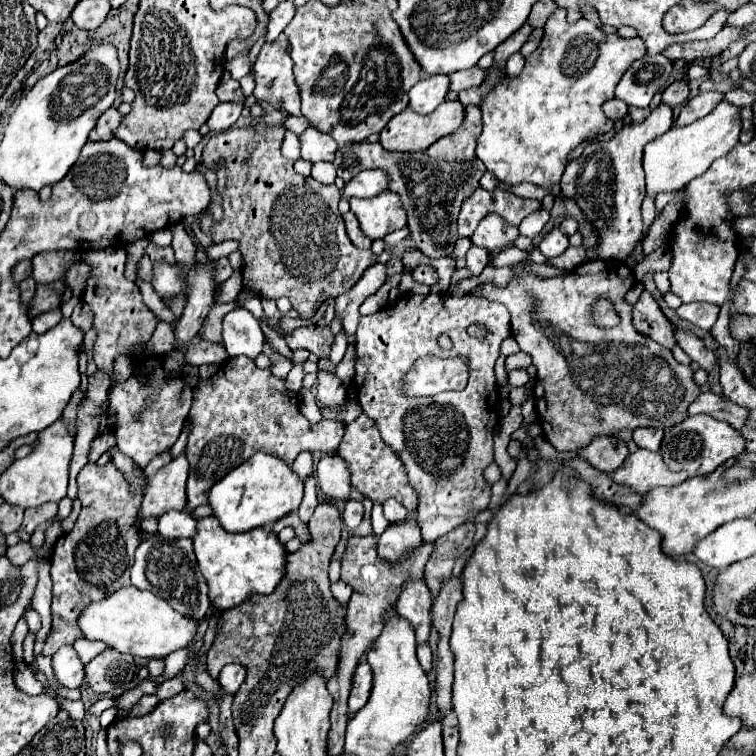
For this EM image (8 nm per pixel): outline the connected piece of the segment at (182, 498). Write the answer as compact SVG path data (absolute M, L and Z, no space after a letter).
M184 454L174 458L162 470L158 470L148 482L138 518L160 518L168 510L186 508L186 478L188 478L188 460Z

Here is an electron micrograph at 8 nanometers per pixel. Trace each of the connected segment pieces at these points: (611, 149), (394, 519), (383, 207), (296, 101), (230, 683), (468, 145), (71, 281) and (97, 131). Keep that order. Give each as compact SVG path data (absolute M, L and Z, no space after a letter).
M660 104L644 122L626 124L612 140L608 142L590 142L584 152L572 160L562 176L560 190L562 196L572 198L586 220L592 224L598 236L598 258L600 260L626 260L642 240L642 200L646 194L644 182L644 146L650 140L656 140L672 126L670 106Z
M386 500L384 502L384 516L390 524L398 524L398 522L408 520L410 512L402 504L396 504L396 500Z
M384 190L374 198L352 198L350 206L358 216L362 232L372 240L406 226L406 212L396 192Z
M280 34L274 42L262 46L254 64L256 100L264 100L274 108L288 114L302 116L300 112L300 90L292 74L292 60L288 54L288 38Z
M228 664L228 666L222 668L222 672L218 676L218 682L224 686L226 692L234 694L242 686L244 678L246 678L246 670L244 670L242 664Z
M466 106L466 118L462 126L434 142L426 154L436 160L466 162L476 158L476 140L482 132L482 110L478 106Z
M74 262L64 270L66 284L72 288L72 294L76 300L82 298L82 292L86 288L86 280L90 276L90 266L86 262Z
M108 108L108 110L100 116L96 128L92 130L90 140L110 140L110 138L114 138L114 130L116 130L120 124L122 124L122 114L120 114L116 108Z

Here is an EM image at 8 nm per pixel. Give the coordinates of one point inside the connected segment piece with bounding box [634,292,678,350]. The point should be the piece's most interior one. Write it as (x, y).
(648, 318)

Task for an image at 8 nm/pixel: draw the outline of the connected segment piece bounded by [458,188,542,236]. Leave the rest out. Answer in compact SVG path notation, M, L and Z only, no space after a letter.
M476 188L472 196L468 196L462 204L460 216L458 216L458 234L460 236L472 236L476 226L482 218L488 214L498 214L508 224L518 226L528 214L540 210L540 200L526 200L518 198L512 192L506 192L502 188L494 188L492 192L484 188Z

